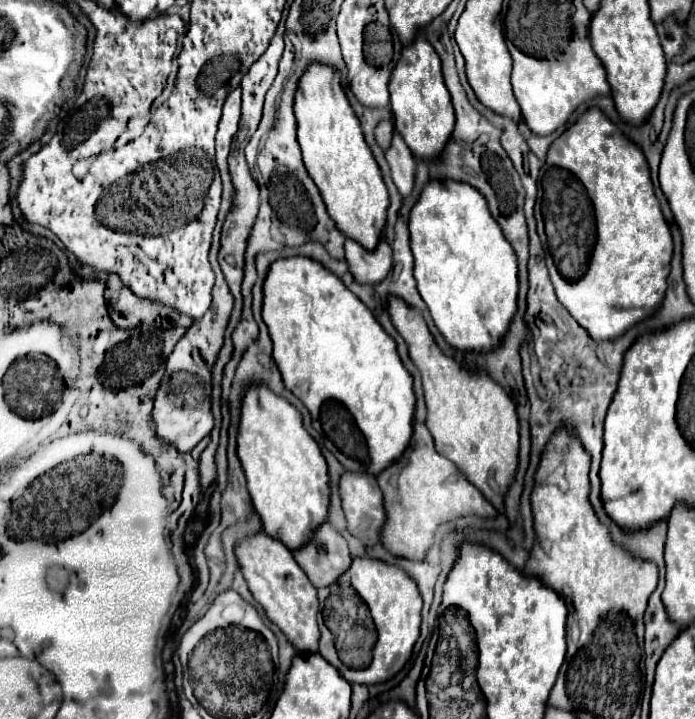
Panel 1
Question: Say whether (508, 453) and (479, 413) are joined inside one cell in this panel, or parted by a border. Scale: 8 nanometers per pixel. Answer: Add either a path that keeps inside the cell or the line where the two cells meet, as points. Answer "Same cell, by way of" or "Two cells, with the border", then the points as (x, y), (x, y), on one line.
Same cell, by way of (496, 433)

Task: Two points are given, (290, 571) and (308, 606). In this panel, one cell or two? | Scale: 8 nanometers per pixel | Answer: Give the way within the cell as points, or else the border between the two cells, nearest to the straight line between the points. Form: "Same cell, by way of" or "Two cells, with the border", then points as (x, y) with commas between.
Same cell, by way of (295, 585)

